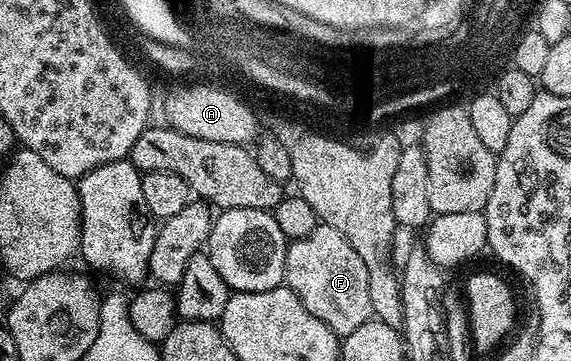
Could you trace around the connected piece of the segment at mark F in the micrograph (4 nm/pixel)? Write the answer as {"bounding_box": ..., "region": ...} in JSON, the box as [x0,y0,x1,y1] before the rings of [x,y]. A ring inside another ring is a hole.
{"bounding_box":[284,224,372,339],"region":[[[317,224],[310,235],[291,242],[286,251],[284,285],[298,295],[302,307],[343,339],[372,316],[366,264],[334,228]]]}

